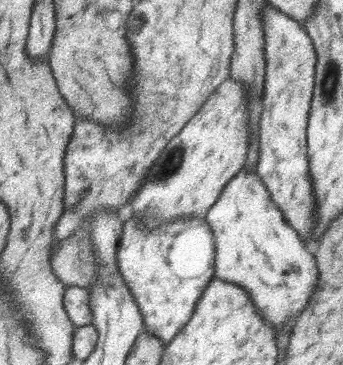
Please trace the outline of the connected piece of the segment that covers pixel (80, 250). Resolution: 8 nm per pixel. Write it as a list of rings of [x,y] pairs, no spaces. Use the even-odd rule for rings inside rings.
[[[85,229],[60,240],[49,258],[53,273],[63,284],[88,288],[98,280],[96,257]]]

